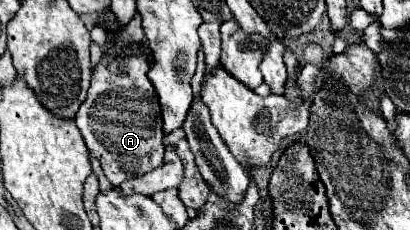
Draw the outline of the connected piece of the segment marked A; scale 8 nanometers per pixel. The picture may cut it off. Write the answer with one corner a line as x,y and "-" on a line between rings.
106,52
92,72
88,96
76,114
76,126
88,150
100,160
104,176
112,186
158,168
164,160
160,104
152,82
148,82
148,58
144,54
116,56

